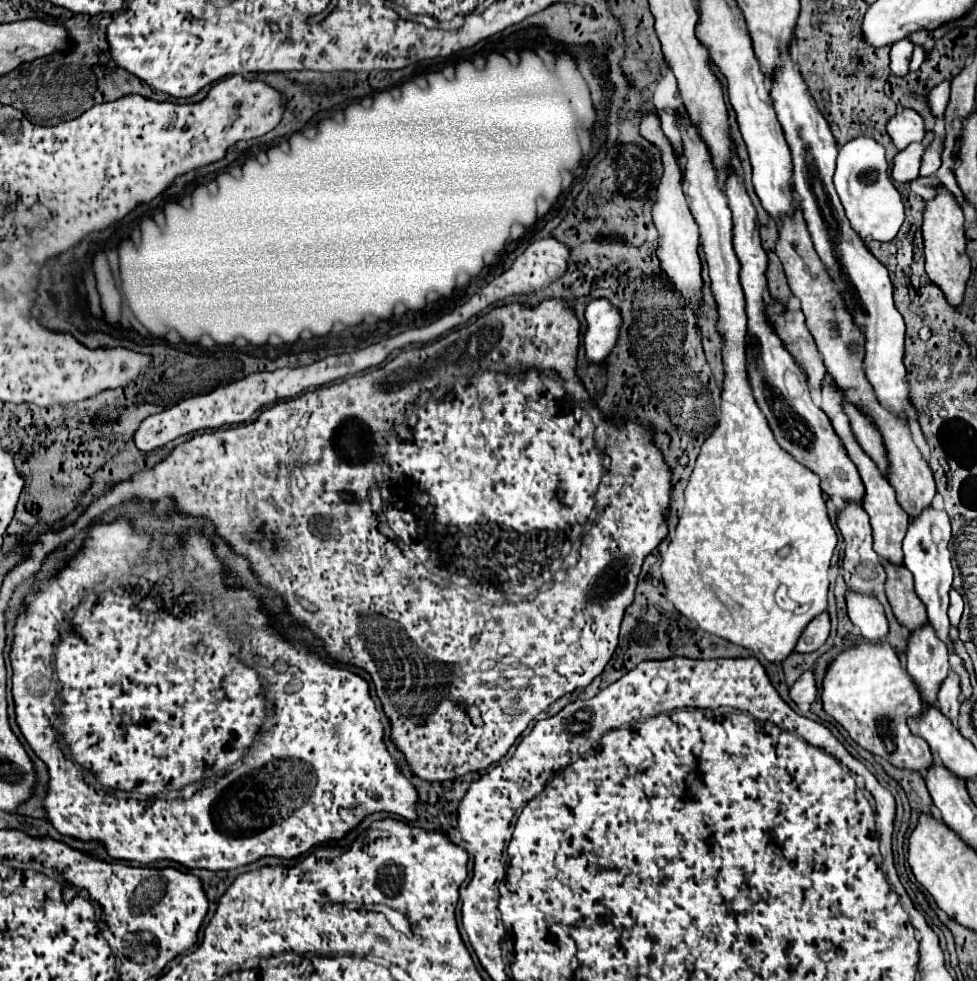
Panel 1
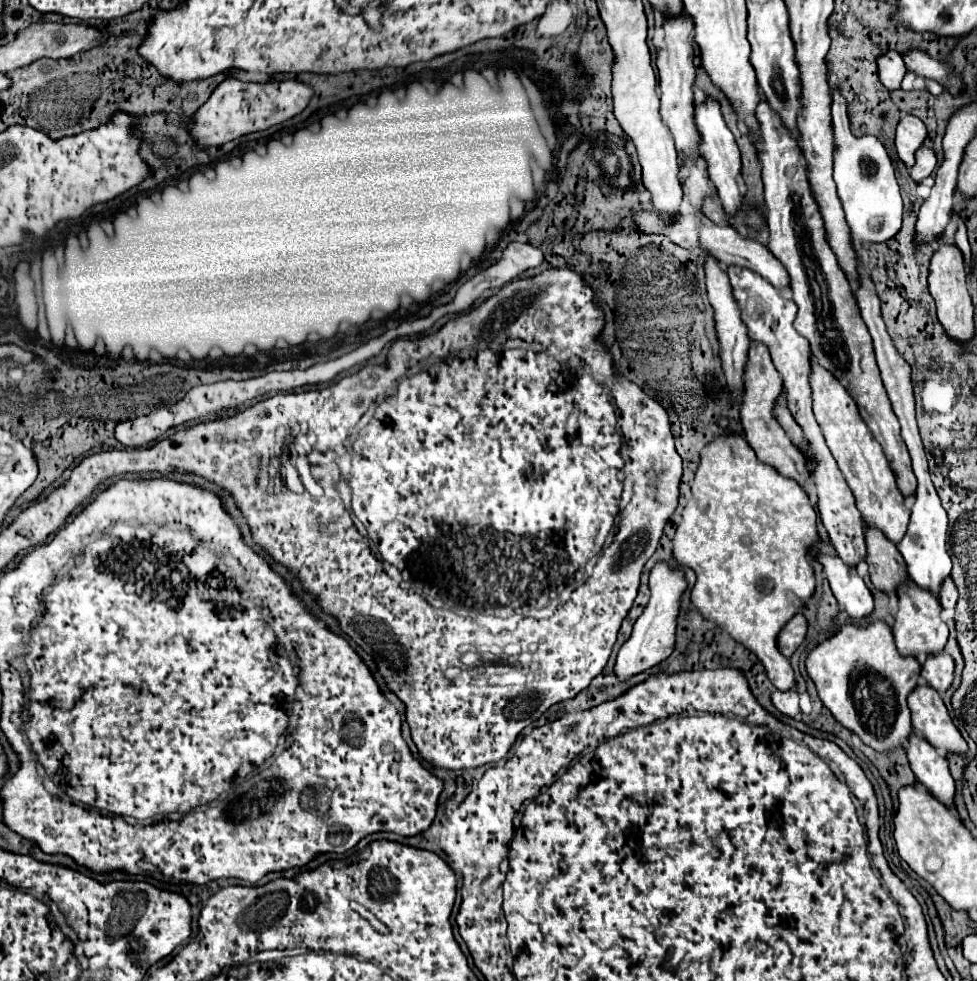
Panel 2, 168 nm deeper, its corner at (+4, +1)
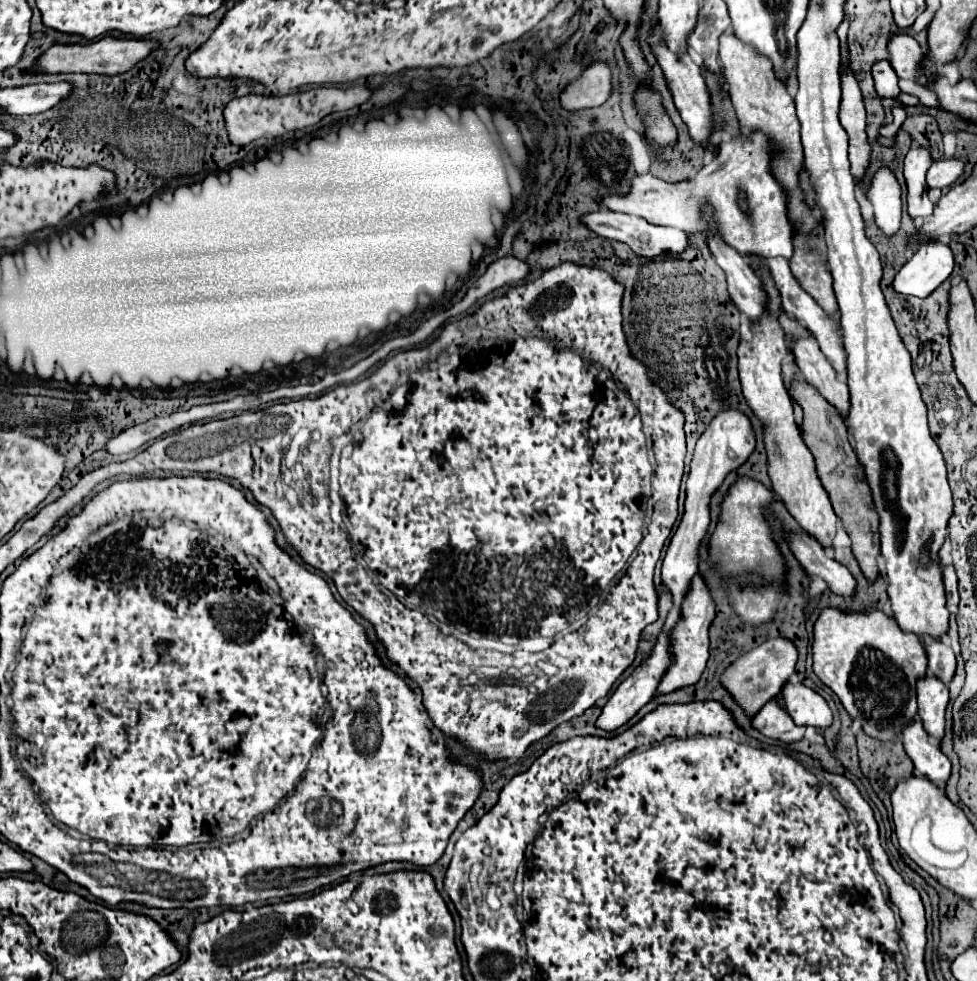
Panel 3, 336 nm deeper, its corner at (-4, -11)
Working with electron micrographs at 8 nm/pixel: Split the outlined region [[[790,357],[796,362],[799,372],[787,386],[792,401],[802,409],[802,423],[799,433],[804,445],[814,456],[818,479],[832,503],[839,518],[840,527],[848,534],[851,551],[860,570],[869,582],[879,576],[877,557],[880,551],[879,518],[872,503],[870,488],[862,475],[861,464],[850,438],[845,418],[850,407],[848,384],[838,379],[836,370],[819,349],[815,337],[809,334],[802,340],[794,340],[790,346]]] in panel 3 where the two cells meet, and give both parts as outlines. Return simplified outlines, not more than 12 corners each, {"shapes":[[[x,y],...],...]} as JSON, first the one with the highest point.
{"shapes":[[[809,334],[794,340],[790,357],[803,380],[846,418],[848,384]],[[799,372],[799,433],[866,579],[879,518],[845,418]]]}

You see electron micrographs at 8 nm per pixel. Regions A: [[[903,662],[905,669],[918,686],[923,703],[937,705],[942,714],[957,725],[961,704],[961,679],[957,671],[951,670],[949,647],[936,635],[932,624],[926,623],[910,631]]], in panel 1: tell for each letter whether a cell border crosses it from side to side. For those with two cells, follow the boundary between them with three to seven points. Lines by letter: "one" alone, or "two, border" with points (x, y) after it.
A: two, border (950, 669), (938, 686), (934, 699), (937, 704)

